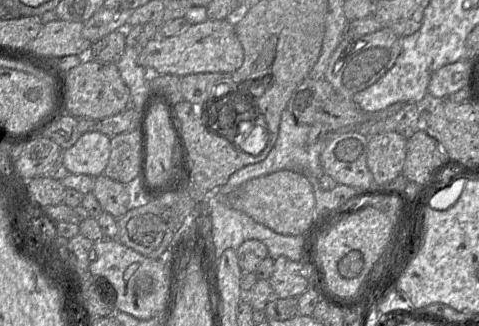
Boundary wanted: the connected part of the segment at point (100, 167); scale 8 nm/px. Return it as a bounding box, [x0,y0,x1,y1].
[63,131,110,175]

